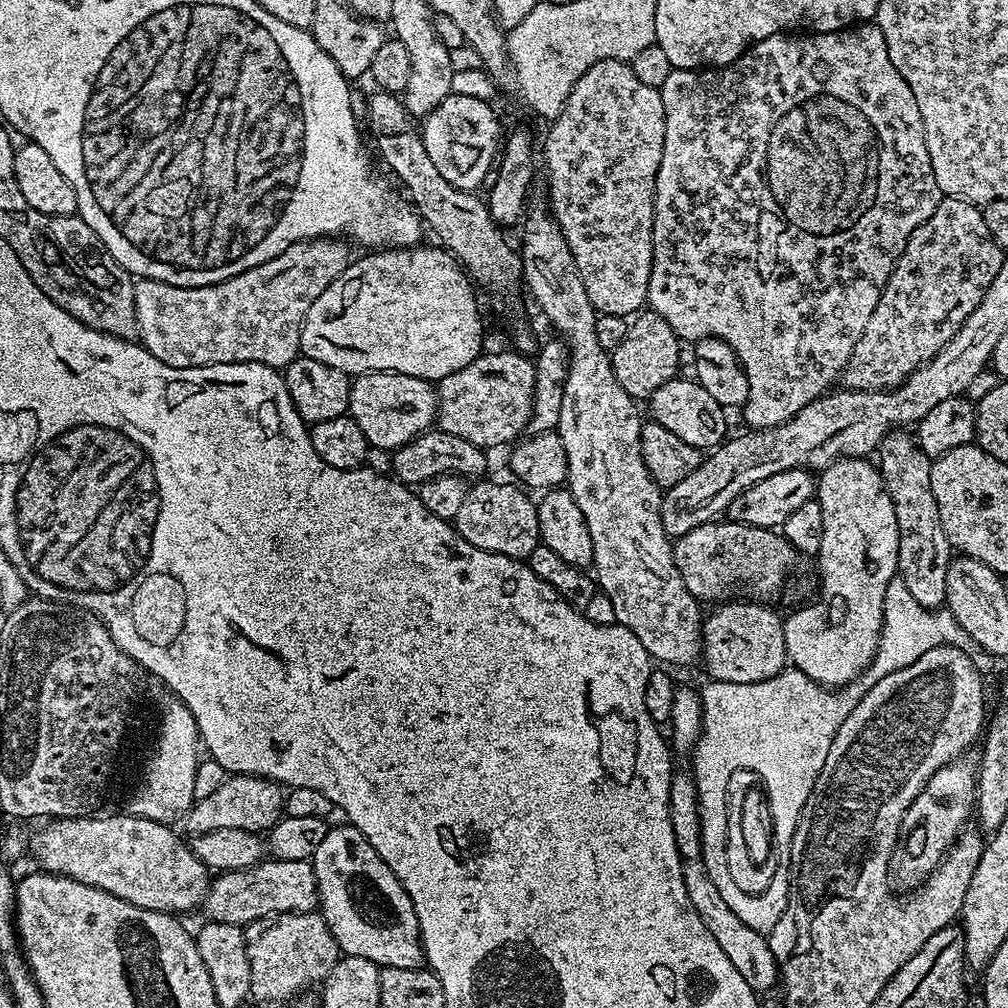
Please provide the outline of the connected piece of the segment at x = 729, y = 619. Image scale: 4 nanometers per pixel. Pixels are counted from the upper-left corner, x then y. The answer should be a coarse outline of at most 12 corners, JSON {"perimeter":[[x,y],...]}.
{"perimeter":[[721,603],[702,624],[713,680],[762,682],[789,663],[781,613]]}

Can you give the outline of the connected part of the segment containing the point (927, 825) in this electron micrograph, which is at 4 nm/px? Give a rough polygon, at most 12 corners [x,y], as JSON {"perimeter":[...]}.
{"perimeter":[[939,768],[906,810],[890,868],[919,889],[973,819],[978,768]]}

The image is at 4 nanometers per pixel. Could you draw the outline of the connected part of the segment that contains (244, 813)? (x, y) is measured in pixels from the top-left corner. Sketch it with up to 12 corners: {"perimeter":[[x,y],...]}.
{"perimeter":[[232,774],[183,817],[192,834],[264,834],[285,793],[261,776]]}

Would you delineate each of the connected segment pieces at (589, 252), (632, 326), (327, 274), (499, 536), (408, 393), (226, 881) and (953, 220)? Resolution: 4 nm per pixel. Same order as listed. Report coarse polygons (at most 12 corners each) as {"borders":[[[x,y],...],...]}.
{"borders":[[[594,62],[546,199],[597,313],[645,307],[660,89]],[[651,310],[610,352],[622,390],[652,396],[677,379],[682,341]],[[300,240],[197,288],[135,281],[139,343],[175,368],[301,355],[350,263]],[[515,483],[469,487],[454,521],[478,550],[523,561],[542,543]],[[362,372],[347,415],[395,450],[437,423],[436,390],[410,374]],[[311,860],[221,872],[202,912],[247,926],[320,903]],[[944,196],[842,373],[896,388],[982,302],[1005,249]]]}

